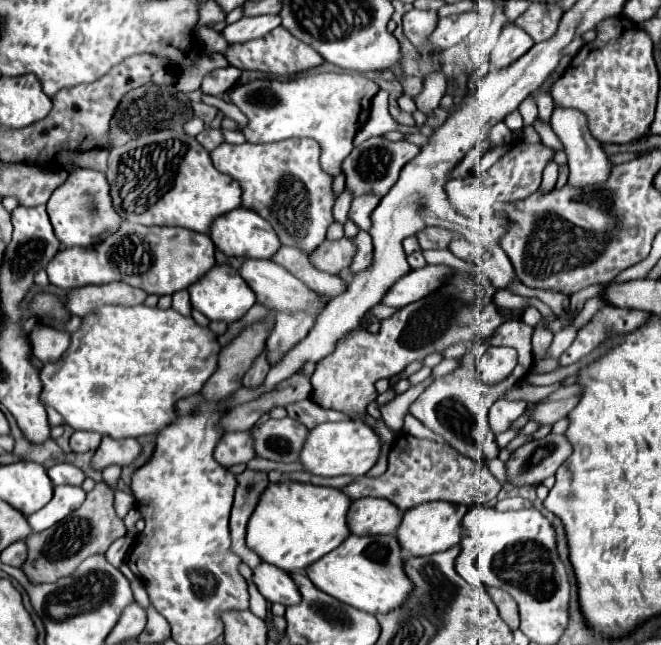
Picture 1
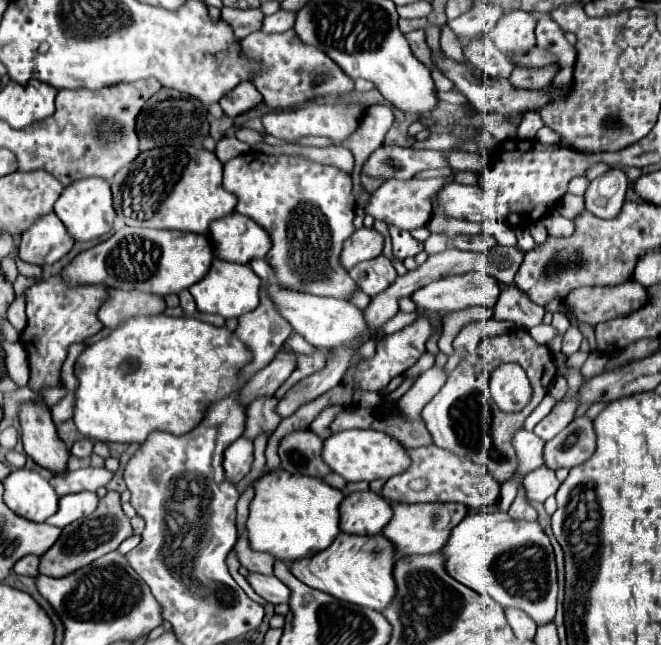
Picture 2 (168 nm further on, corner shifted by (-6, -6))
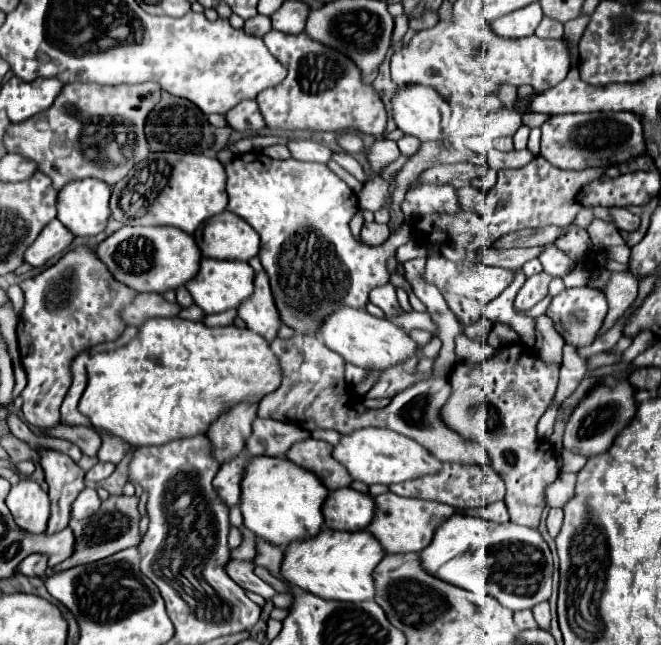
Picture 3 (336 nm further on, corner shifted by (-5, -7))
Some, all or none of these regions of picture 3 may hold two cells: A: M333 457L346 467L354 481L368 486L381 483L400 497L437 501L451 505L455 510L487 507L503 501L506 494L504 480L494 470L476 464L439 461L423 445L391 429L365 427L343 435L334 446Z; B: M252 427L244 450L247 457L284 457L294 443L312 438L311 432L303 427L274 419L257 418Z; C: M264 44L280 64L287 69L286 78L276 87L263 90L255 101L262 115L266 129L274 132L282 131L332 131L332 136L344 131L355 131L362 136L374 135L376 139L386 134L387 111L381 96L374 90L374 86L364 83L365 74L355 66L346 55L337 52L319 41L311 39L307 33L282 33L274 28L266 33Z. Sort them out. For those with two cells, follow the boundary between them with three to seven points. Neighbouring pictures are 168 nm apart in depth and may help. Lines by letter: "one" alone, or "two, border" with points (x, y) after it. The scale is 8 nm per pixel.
A: two, border (443, 462), (435, 473), (392, 483), (389, 486)
B: one
C: one

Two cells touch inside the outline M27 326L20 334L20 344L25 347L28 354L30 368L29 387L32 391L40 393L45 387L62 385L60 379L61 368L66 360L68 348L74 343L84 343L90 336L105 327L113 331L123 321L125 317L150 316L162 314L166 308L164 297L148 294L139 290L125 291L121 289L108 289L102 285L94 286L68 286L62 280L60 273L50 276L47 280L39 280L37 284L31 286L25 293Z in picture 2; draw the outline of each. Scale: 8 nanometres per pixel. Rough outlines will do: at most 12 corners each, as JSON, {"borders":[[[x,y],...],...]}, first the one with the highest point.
{"borders":[[[60,273],[25,293],[29,387],[62,385],[68,348],[103,328],[109,289]],[[110,289],[96,316],[113,331],[125,317],[162,314],[164,297]]]}

